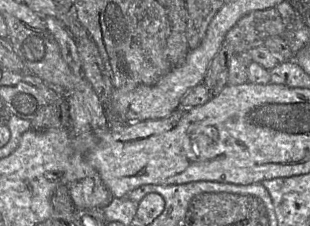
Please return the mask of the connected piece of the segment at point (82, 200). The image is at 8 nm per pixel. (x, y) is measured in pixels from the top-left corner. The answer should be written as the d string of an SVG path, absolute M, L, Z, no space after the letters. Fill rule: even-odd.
M90 175L82 181L72 183L68 186L68 192L76 208L79 209L103 209L113 199L99 175Z

